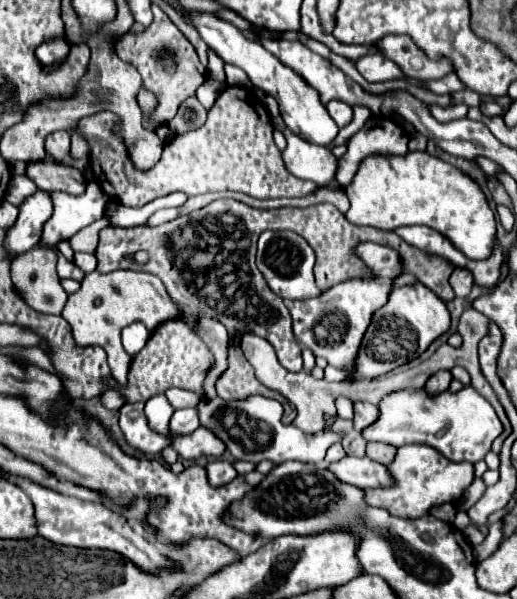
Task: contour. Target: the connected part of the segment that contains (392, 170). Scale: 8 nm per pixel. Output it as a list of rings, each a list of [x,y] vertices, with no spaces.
[[[375,116],[369,118],[367,124],[349,138],[347,152],[339,160],[331,154],[329,148],[305,142],[301,136],[293,134],[287,126],[275,126],[275,128],[281,130],[287,138],[283,160],[291,174],[303,180],[311,180],[317,186],[325,186],[325,182],[333,180],[337,180],[341,186],[347,186],[345,190],[351,200],[351,208],[345,216],[349,222],[357,226],[373,226],[379,230],[425,224],[447,236],[453,242],[453,246],[471,260],[483,260],[491,256],[495,240],[495,214],[485,202],[483,190],[459,168],[427,152],[407,154],[409,136],[393,120],[375,118]]]

